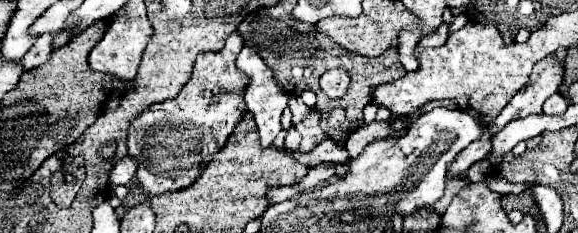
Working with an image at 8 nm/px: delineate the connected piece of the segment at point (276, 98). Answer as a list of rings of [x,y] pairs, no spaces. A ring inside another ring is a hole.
[[[243,47],[243,51],[237,55],[237,69],[251,79],[251,85],[247,85],[247,89],[243,91],[243,99],[245,99],[247,109],[255,115],[261,146],[265,149],[273,143],[273,139],[281,131],[281,121],[279,119],[281,119],[283,109],[287,107],[289,95],[285,95],[285,91],[277,85],[277,81],[273,77],[273,71],[263,63],[259,53],[255,53],[251,47]]]

